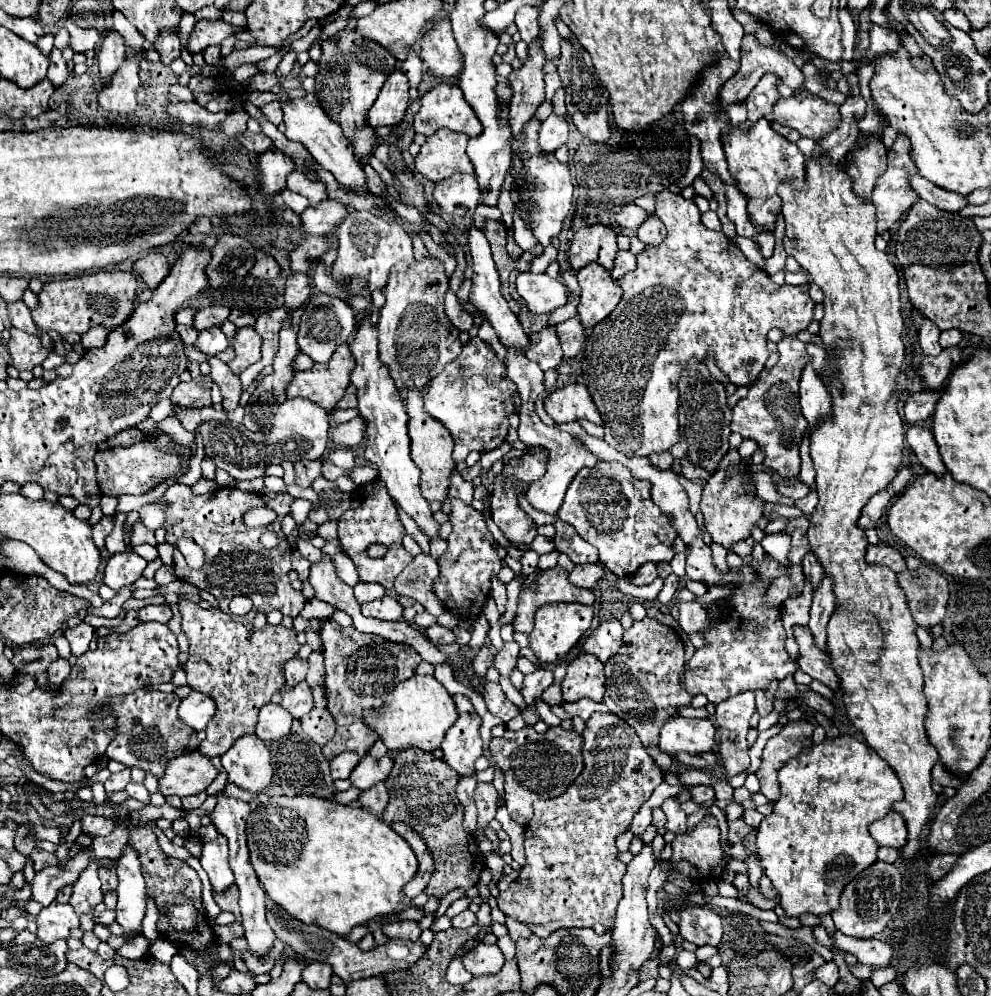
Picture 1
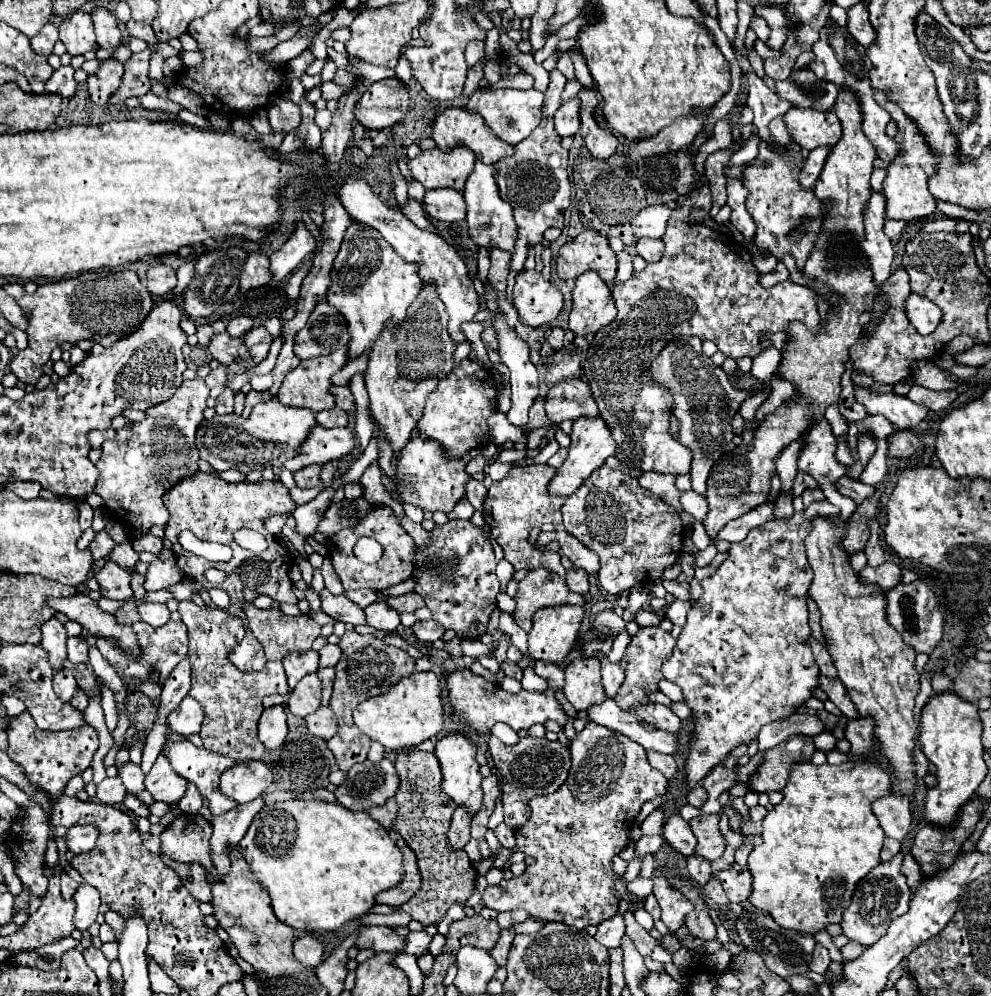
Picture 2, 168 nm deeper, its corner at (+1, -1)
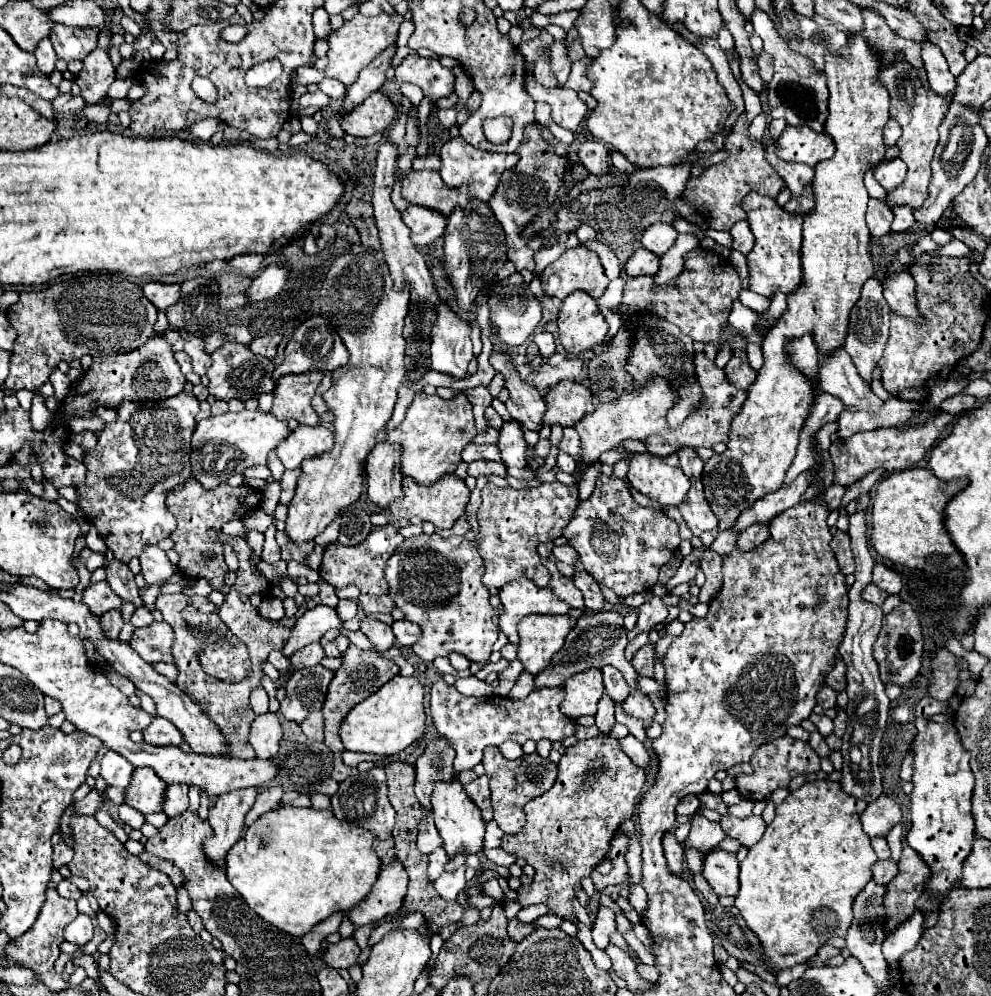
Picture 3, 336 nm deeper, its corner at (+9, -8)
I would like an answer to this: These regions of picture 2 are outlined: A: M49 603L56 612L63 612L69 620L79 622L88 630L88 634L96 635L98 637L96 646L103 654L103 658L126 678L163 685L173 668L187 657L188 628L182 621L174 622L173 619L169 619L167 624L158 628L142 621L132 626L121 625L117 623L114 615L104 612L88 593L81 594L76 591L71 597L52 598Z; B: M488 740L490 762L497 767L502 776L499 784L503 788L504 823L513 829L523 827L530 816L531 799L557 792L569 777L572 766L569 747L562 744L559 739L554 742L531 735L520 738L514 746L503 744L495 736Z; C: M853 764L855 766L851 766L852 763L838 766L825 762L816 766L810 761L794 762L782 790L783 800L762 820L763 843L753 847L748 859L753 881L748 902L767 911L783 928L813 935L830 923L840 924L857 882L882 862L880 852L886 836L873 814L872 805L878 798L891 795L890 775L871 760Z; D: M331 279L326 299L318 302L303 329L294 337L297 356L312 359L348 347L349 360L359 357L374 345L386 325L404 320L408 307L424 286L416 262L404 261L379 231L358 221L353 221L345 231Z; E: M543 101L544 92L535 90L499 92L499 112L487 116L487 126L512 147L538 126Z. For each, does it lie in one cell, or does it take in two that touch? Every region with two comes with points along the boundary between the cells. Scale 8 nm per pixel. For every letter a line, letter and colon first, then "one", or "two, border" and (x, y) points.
A: two, border (132, 626), (137, 642), (137, 654), (125, 650), (112, 636), (98, 637)
B: one
C: one
D: two, border (326, 299), (342, 315), (346, 322), (350, 336), (347, 343), (348, 346)
E: one

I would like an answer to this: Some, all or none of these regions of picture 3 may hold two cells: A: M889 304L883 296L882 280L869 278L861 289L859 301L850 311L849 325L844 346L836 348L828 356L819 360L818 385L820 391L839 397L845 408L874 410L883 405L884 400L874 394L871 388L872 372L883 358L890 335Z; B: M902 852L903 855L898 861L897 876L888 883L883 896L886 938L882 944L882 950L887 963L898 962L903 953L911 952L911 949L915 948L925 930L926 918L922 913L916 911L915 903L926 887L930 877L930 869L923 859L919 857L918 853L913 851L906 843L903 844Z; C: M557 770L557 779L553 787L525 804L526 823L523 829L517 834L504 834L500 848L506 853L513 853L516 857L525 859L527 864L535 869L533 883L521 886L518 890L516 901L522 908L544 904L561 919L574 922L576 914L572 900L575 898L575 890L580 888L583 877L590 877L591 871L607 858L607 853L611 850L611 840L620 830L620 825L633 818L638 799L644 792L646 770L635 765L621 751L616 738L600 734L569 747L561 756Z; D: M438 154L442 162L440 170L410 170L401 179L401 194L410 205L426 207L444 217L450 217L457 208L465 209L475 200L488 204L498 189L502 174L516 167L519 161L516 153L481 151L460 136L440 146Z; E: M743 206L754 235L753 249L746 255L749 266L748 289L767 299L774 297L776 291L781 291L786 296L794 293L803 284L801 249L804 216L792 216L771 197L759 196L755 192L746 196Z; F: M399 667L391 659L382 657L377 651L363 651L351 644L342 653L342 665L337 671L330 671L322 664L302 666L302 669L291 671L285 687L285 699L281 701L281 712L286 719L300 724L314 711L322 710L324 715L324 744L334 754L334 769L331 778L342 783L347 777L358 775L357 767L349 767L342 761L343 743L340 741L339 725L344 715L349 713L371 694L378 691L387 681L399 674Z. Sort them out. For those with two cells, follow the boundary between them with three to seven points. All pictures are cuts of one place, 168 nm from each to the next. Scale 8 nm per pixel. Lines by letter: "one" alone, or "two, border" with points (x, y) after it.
A: two, border (844, 346), (843, 349), (849, 355), (858, 374), (870, 385)
B: two, border (916, 912), (901, 922), (886, 936)
C: one
D: two, border (439, 170), (442, 181), (449, 188), (464, 186), (470, 201)
E: one
F: two, border (334, 672), (328, 683), (322, 709)

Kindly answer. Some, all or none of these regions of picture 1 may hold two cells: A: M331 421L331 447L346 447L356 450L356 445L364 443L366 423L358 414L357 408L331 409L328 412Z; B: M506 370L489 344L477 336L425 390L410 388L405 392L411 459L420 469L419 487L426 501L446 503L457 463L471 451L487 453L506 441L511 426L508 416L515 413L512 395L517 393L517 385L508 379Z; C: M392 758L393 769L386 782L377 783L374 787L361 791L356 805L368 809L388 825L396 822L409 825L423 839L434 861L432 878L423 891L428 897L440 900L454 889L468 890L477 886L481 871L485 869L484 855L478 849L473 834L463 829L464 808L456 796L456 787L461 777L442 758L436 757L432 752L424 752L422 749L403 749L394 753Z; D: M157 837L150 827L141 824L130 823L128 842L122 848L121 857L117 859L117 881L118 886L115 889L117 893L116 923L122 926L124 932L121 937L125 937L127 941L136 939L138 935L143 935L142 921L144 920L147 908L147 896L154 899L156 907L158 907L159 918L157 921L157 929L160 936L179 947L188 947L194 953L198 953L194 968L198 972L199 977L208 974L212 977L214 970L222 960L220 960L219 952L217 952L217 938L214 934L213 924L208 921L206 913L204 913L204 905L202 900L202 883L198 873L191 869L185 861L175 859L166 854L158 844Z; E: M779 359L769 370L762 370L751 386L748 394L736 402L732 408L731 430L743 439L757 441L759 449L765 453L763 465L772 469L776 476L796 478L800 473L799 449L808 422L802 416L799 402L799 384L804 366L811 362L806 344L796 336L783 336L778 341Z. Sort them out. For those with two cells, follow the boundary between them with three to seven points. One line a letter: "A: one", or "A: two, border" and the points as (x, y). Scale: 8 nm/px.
A: two, border (359, 416), (355, 416), (332, 427)
B: two, border (425, 390), (422, 396), (422, 407), (449, 433), (454, 444), (452, 457), (456, 463)
C: two, border (385, 782), (388, 801), (381, 817)
D: two, border (127, 844), (137, 853), (141, 874), (144, 879), (144, 890), (147, 895)
E: one

